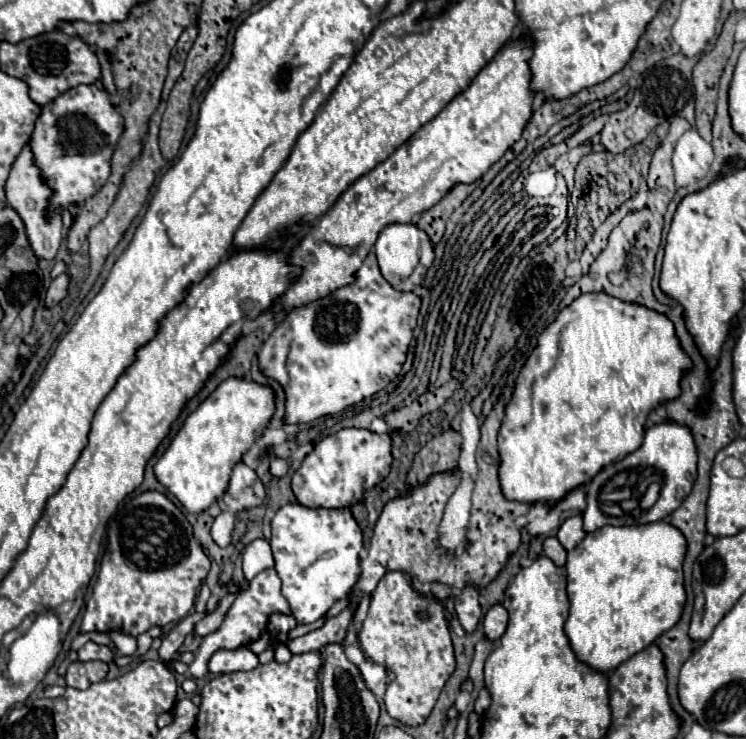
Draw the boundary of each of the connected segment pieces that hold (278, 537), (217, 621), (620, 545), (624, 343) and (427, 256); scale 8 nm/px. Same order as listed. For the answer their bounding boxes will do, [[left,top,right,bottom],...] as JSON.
[[272,504,362,624],[194,594,234,636],[564,520,688,674],[498,292,692,502],[374,224,434,290]]

